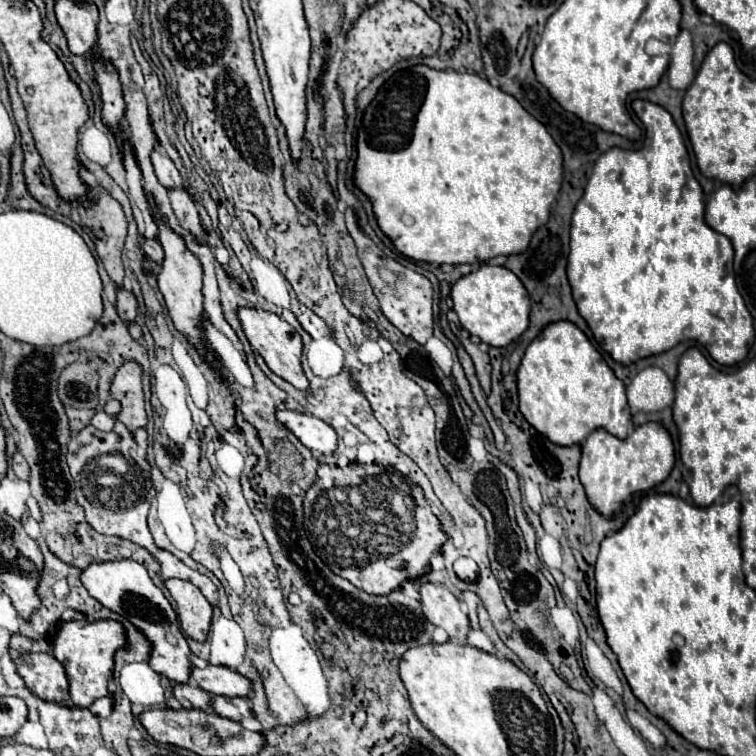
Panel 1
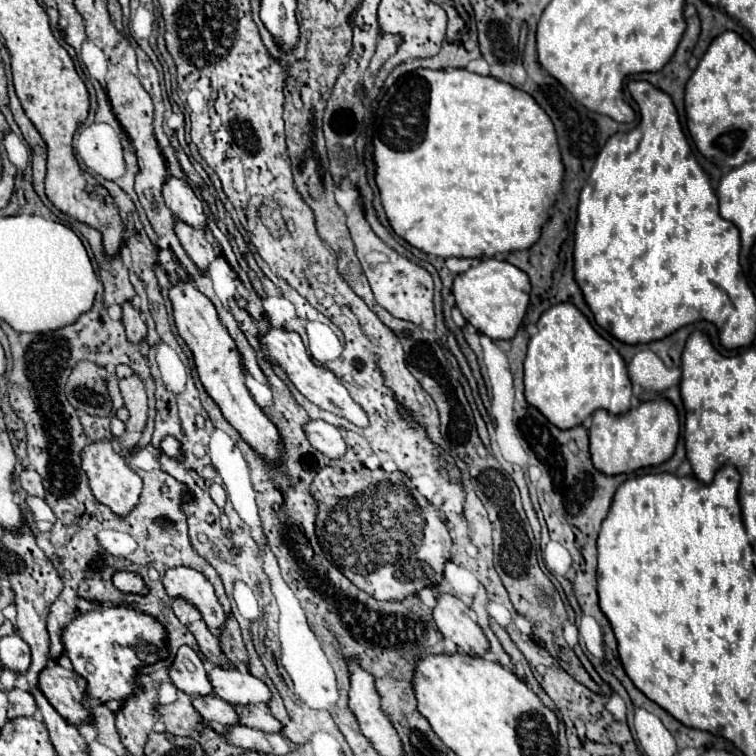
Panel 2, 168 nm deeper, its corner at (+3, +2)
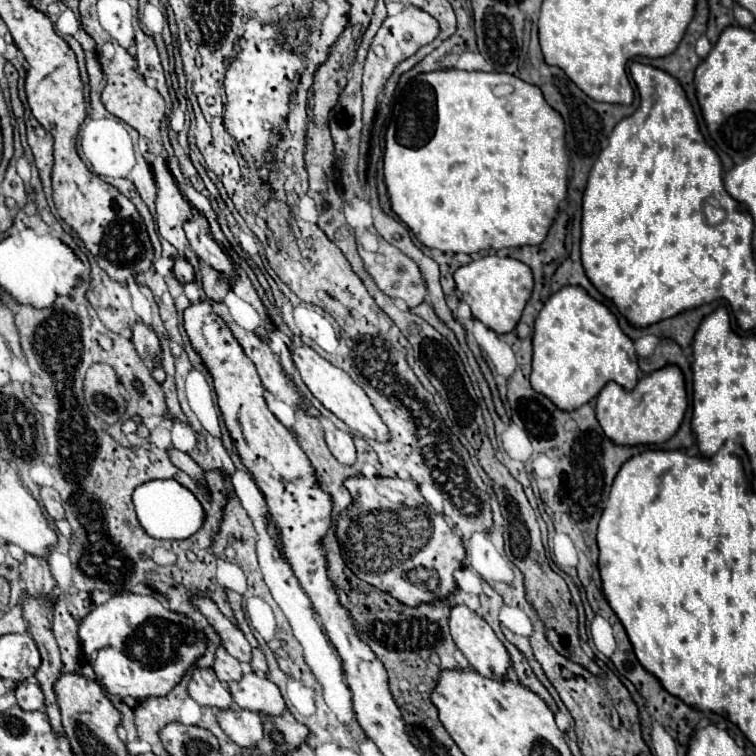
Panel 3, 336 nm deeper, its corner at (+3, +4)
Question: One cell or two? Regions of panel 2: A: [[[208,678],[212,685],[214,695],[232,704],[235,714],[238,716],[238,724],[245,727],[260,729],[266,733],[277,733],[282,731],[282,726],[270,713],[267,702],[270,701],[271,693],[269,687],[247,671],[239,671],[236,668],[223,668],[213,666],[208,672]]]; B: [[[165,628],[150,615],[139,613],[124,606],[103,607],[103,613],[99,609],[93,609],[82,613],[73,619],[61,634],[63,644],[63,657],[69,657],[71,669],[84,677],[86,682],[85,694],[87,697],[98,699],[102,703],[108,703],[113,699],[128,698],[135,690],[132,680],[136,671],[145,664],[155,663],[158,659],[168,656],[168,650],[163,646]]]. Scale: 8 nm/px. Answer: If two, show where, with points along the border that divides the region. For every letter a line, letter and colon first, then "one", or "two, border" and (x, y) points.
A: two, border (232, 704), (253, 702), (264, 702), (266, 704)
B: one

